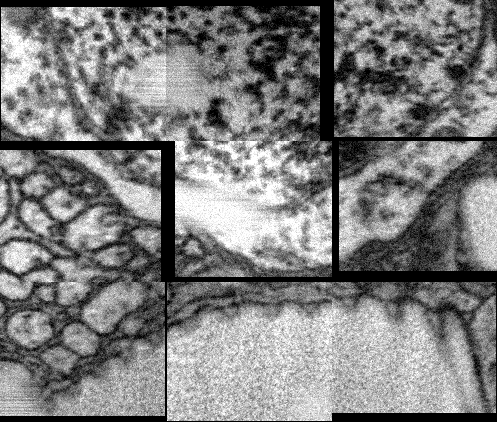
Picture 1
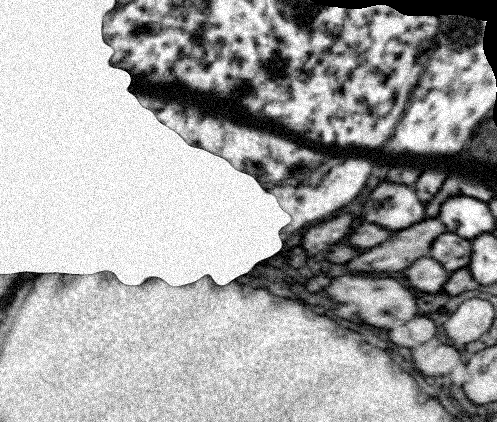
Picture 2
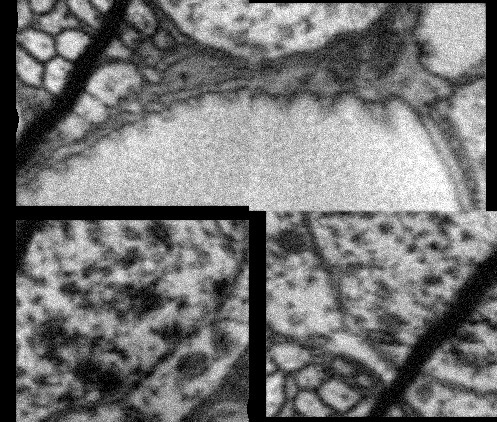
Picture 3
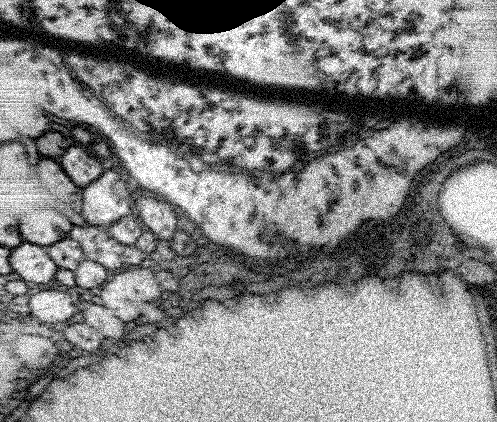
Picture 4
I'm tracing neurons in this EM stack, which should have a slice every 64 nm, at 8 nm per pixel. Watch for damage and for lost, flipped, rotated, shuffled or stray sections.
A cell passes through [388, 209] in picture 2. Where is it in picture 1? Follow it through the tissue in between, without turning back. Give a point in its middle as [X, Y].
[83, 235]

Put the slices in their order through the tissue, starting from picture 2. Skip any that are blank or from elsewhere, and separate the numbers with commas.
2, 4, 1, 3

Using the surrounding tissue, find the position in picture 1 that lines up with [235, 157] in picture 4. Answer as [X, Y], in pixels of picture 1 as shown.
[243, 186]

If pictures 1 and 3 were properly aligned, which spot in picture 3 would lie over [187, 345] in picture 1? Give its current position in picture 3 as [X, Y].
[192, 118]

